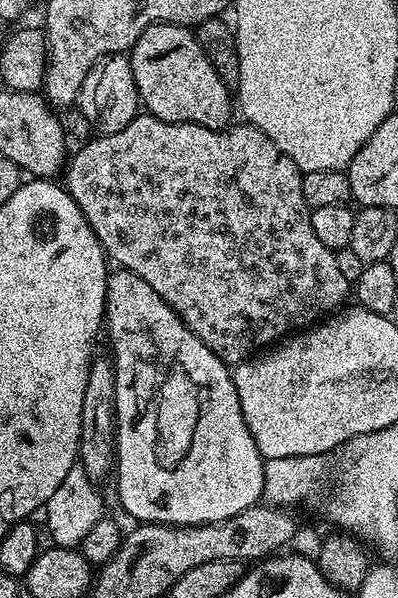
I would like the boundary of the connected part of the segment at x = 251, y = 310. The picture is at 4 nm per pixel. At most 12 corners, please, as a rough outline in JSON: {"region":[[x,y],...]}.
{"region":[[138,114],[66,164],[123,271],[229,366],[335,313],[300,168]]}

